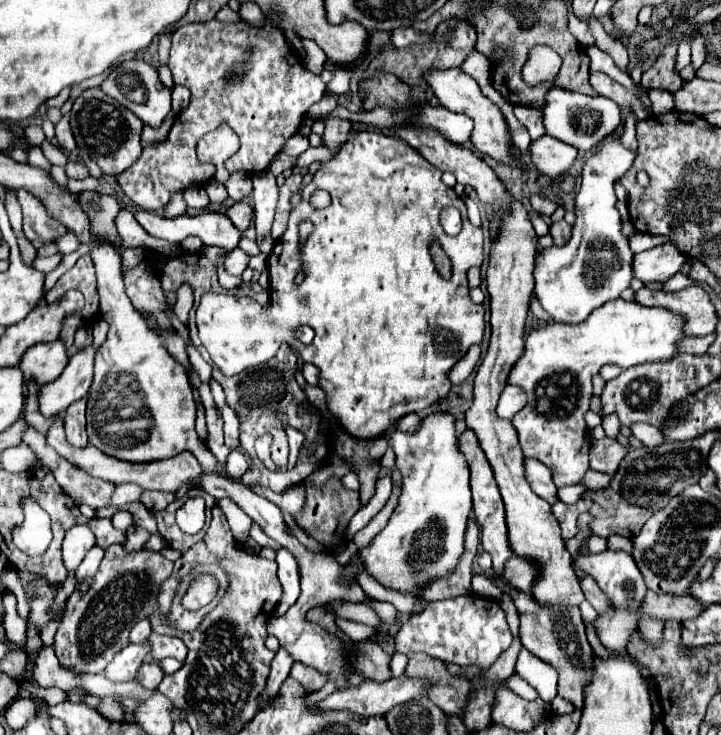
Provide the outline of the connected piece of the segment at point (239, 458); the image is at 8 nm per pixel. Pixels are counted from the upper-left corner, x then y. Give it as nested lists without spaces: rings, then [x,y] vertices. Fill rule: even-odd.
[[[231,451],[229,453],[229,457],[227,457],[227,471],[229,471],[229,475],[233,475],[233,477],[241,477],[245,471],[247,471],[247,459],[245,459],[245,455],[243,453],[239,453],[239,451]]]

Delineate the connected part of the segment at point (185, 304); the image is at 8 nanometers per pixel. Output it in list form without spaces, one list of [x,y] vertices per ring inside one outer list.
[[[181,285],[181,287],[177,289],[177,305],[173,307],[173,311],[177,313],[177,317],[181,319],[181,323],[187,323],[187,317],[189,317],[191,307],[193,307],[191,287],[189,287],[189,285]]]

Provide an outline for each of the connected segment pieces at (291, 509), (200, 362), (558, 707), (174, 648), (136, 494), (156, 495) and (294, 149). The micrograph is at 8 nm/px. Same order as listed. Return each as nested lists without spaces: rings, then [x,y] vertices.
[[[251,485],[249,487],[251,491],[255,491],[255,495],[261,495],[261,497],[265,497],[265,499],[269,499],[269,501],[273,501],[277,507],[281,507],[285,513],[289,513],[289,515],[293,515],[295,511],[299,511],[301,507],[303,507],[303,487],[299,485],[295,485],[295,487],[291,487],[291,489],[287,489],[285,493],[281,493],[281,495],[277,495],[277,493],[273,493],[271,489],[267,489],[267,487],[259,487],[259,485]]]
[[[192,342],[187,344],[186,350],[189,356],[189,361],[191,362],[191,364],[193,364],[193,366],[199,373],[199,378],[203,383],[208,383],[208,381],[211,379],[211,365],[202,358]]]
[[[555,697],[553,703],[551,703],[551,711],[553,711],[553,715],[565,715],[565,713],[571,713],[573,709],[575,709],[575,707],[573,707],[569,701],[561,699],[561,697]]]
[[[151,633],[149,643],[151,643],[151,657],[155,663],[159,663],[165,657],[175,657],[177,661],[185,661],[187,657],[187,647],[183,647],[183,641],[177,637]]]
[[[133,483],[117,485],[109,505],[111,505],[111,507],[115,507],[115,509],[121,509],[125,503],[129,503],[129,501],[135,501],[135,499],[139,499],[139,497],[141,497],[141,487],[133,485]]]
[[[143,491],[143,503],[151,513],[159,513],[163,511],[169,503],[173,503],[177,499],[177,493],[159,493],[159,491]]]
[[[299,133],[291,135],[283,145],[283,153],[287,153],[287,155],[301,155],[307,149],[309,149],[309,139]]]

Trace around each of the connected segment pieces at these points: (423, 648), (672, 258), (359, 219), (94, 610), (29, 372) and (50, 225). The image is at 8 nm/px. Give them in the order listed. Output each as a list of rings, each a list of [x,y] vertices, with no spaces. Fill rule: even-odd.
[[[477,595],[455,597],[445,601],[427,603],[423,613],[411,615],[409,621],[401,625],[395,635],[395,649],[399,653],[425,653],[441,661],[449,661],[461,667],[479,667],[483,673],[499,659],[499,655],[509,649],[513,635],[505,621],[505,613],[499,601],[483,599]]]
[[[667,243],[657,245],[653,249],[633,255],[633,275],[643,283],[651,281],[665,283],[671,275],[675,275],[681,269],[683,261],[685,257],[683,253],[677,251],[677,247]]]
[[[361,131],[357,133],[357,137],[349,139],[347,145],[341,147],[341,151],[335,155],[335,159],[327,161],[321,165],[321,169],[315,173],[313,181],[309,185],[305,185],[301,189],[301,201],[299,205],[291,211],[291,217],[289,217],[289,227],[285,231],[283,237],[279,237],[275,241],[275,247],[273,247],[273,253],[267,257],[267,269],[269,269],[269,279],[271,279],[271,303],[267,307],[263,307],[256,302],[256,300],[237,295],[229,295],[229,293],[207,293],[203,295],[199,307],[197,307],[197,329],[199,329],[199,339],[203,343],[203,347],[209,351],[213,363],[221,369],[223,375],[237,375],[245,369],[258,368],[261,364],[267,362],[267,360],[273,358],[281,343],[291,345],[299,357],[307,363],[313,363],[317,369],[319,369],[319,387],[325,391],[327,395],[327,407],[329,411],[337,417],[337,421],[343,425],[343,429],[355,437],[355,439],[377,439],[381,435],[387,435],[391,429],[395,429],[395,423],[409,415],[409,413],[415,413],[417,409],[425,409],[433,403],[437,403],[439,399],[447,397],[449,389],[451,389],[451,381],[449,381],[449,371],[453,369],[453,365],[467,353],[467,349],[475,343],[481,343],[483,339],[483,333],[485,333],[485,307],[483,305],[477,305],[471,301],[469,297],[469,285],[467,285],[467,271],[471,267],[481,267],[483,263],[483,231],[475,225],[469,223],[467,219],[467,207],[465,203],[457,197],[457,193],[447,187],[443,181],[441,181],[441,171],[435,169],[429,161],[425,161],[421,157],[421,153],[417,149],[411,149],[411,145],[403,143],[401,139],[397,137],[391,137],[391,135],[383,135],[383,133],[375,133],[375,131]],[[317,189],[323,189],[331,195],[331,203],[329,207],[325,209],[313,209],[311,207],[311,195],[317,191]],[[443,207],[457,207],[461,211],[461,217],[463,217],[463,229],[459,235],[451,237],[443,231],[441,223],[439,223],[439,213]],[[301,221],[311,221],[313,223],[313,231],[309,233],[307,241],[305,241],[305,247],[299,251],[297,245],[299,245],[299,223]],[[437,241],[441,245],[441,249],[445,251],[445,255],[451,259],[451,277],[449,279],[443,279],[441,273],[435,269],[435,261],[429,253],[429,247],[431,243]],[[297,273],[305,275],[303,283],[301,285],[295,285],[295,277]],[[403,313],[423,313],[423,321],[425,321],[425,331],[423,331],[423,373],[419,373],[419,377],[415,377],[415,381],[411,381],[411,385],[407,385],[407,381],[391,381],[391,369],[387,369],[387,337],[383,337],[383,333],[389,335],[395,335],[399,333],[399,329],[403,329],[403,325],[407,325],[407,321],[411,321],[411,317],[403,317]],[[301,325],[309,325],[313,331],[315,331],[315,339],[313,343],[309,345],[303,345],[297,337],[295,337],[295,331],[301,327]]]
[[[111,545],[91,581],[91,587],[85,595],[79,595],[79,591],[73,591],[73,595],[67,601],[67,611],[63,617],[63,623],[55,635],[55,651],[63,667],[75,667],[81,673],[101,673],[119,649],[129,645],[129,631],[131,625],[145,617],[149,617],[151,611],[155,611],[157,603],[157,593],[161,583],[171,575],[173,561],[167,561],[161,553],[149,553],[149,551],[139,551],[139,553],[127,553],[123,545]]]
[[[51,341],[51,343],[39,343],[31,347],[25,355],[23,361],[19,363],[19,369],[23,371],[23,381],[25,385],[35,379],[35,383],[45,385],[55,381],[67,367],[67,349],[61,341]]]
[[[25,189],[17,191],[17,199],[23,207],[23,231],[31,242],[47,243],[55,242],[63,236],[67,229],[51,213],[47,213],[47,207]]]

